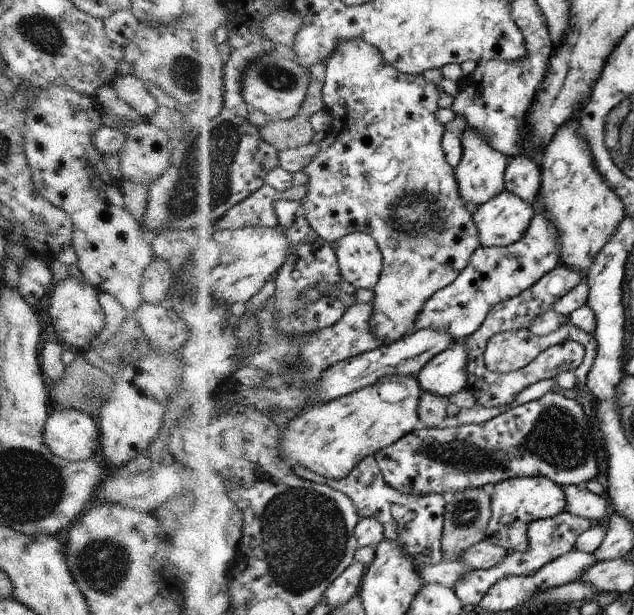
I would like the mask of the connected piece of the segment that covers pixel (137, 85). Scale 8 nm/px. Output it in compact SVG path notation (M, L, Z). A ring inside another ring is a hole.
M118 75L111 86L118 94L118 98L124 100L128 106L134 108L141 118L149 118L158 108L156 99L149 93L144 85L144 80L129 75Z

